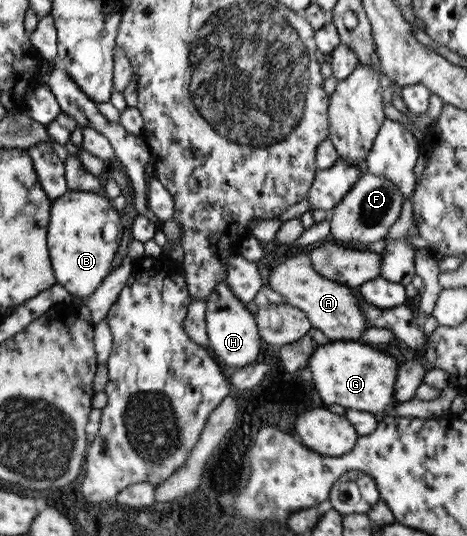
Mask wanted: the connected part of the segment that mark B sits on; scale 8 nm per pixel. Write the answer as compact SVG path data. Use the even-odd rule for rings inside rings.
M66 190L51 201L46 226L45 242L55 283L69 294L68 303L80 319L92 324L91 313L85 307L85 299L100 285L111 270L110 264L120 240L122 224L110 200L93 191Z

